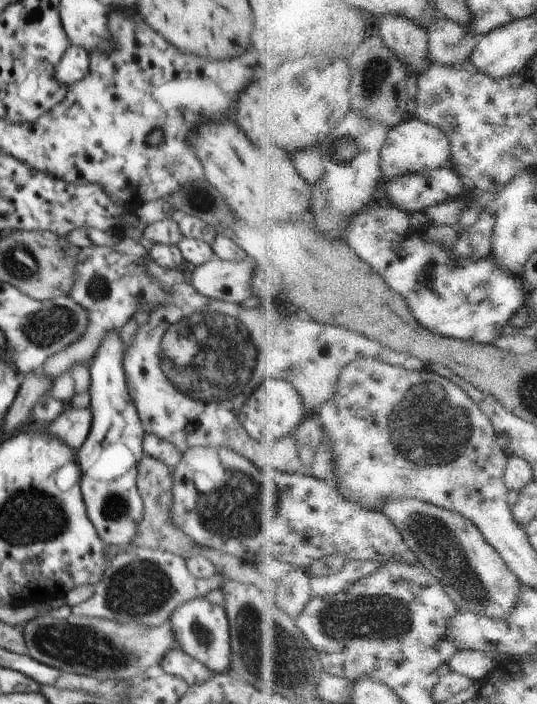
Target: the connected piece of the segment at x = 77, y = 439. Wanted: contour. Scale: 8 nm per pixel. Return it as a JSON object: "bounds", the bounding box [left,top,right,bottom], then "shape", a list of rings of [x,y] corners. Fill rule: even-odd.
{"bounds":[44,408,92,451],"shape":[[[71,408],[63,411],[44,430],[50,436],[56,436],[66,446],[78,451],[86,441],[92,426],[92,410],[90,408]]]}

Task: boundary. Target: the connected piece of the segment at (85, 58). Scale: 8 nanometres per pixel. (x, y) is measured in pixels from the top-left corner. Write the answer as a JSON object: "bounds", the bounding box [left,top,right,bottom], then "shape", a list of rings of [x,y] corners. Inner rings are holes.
{"bounds":[54,45,90,86],"shape":[[[71,45],[54,72],[54,78],[66,86],[80,82],[90,72],[89,53],[80,46]]]}

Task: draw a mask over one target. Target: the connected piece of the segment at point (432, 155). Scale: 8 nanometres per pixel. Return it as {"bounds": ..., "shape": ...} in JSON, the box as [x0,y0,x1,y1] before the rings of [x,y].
{"bounds":[383,115,452,183],"shape":[[[412,115],[389,132],[389,141],[383,154],[383,183],[398,176],[406,176],[410,172],[426,172],[426,170],[443,168],[451,161],[452,153],[452,140],[442,128],[416,119]]]}

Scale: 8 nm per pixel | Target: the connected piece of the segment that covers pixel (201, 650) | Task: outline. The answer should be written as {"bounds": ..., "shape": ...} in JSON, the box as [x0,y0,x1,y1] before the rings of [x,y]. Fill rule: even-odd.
{"bounds":[169,596,230,673],"shape":[[[204,596],[194,598],[180,604],[169,620],[172,624],[174,638],[183,652],[214,673],[230,671],[230,626],[222,606],[208,602]]]}

